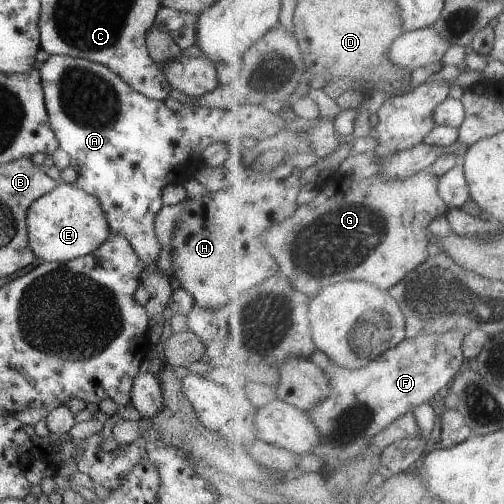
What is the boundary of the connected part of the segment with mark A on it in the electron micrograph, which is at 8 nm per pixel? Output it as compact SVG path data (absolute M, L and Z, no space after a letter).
M52 55L48 57L47 61L39 63L37 69L41 83L43 84L43 95L44 100L46 101L52 132L55 134L59 148L64 150L64 152L71 157L70 165L74 166L77 171L77 178L74 183L82 190L96 196L103 206L103 211L108 219L111 232L115 232L126 238L145 266L156 262L161 251L161 244L155 231L155 220L159 210L162 210L162 207L164 206L162 203L162 190L164 190L168 184L184 184L186 181L196 178L198 169L200 169L200 166L205 159L210 154L217 153L219 148L226 143L234 143L235 141L242 143L246 137L256 137L258 140L265 141L267 138L280 135L282 131L285 131L286 128L288 128L289 121L285 120L278 112L272 113L270 110L266 110L263 105L248 104L242 108L234 107L233 109L209 109L208 107L184 105L182 110L178 112L172 111L166 107L165 101L155 101L146 98L143 94L136 92L129 84L126 84L126 82L117 74L114 74L107 66L90 62L86 59L67 57L64 55Z

